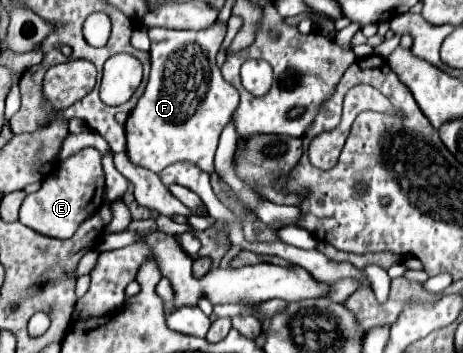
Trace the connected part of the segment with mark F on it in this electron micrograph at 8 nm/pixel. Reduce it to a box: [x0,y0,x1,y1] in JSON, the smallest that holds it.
[126,22,238,174]

